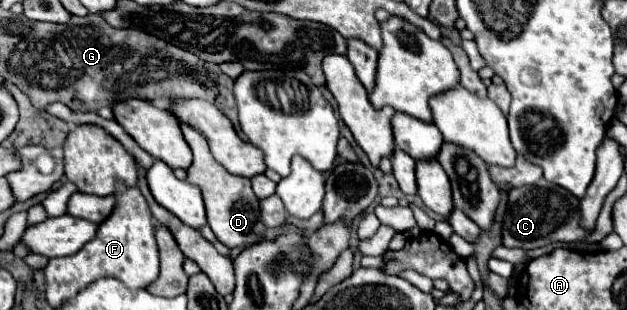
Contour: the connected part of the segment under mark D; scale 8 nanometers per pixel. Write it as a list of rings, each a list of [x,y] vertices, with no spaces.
[[[177,118],[177,122],[183,130],[183,138],[187,140],[187,144],[193,152],[193,162],[187,168],[187,180],[191,184],[199,186],[199,190],[203,194],[203,200],[205,200],[205,208],[207,208],[207,220],[209,220],[209,226],[215,232],[217,240],[223,242],[229,248],[255,244],[259,234],[265,230],[265,224],[263,224],[261,214],[259,214],[259,198],[255,196],[255,192],[251,188],[251,180],[227,172],[211,156],[211,150],[209,150],[209,144],[207,144],[205,136],[199,134],[197,130],[193,130],[189,124],[181,122],[179,118]]]

